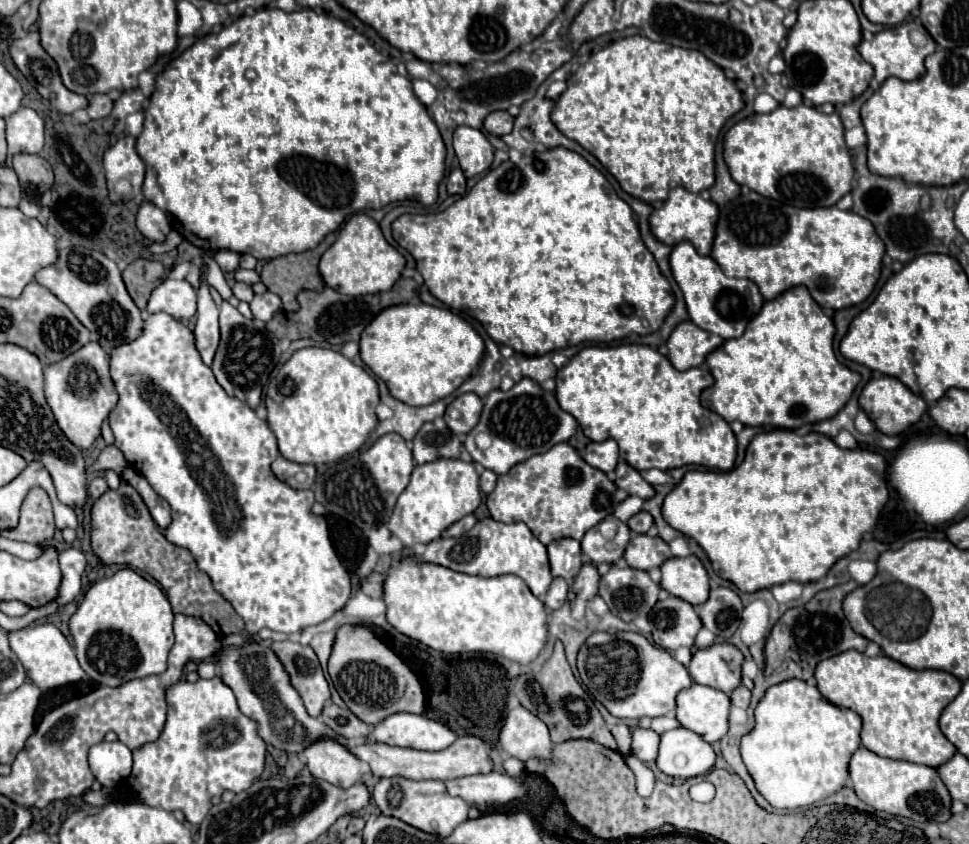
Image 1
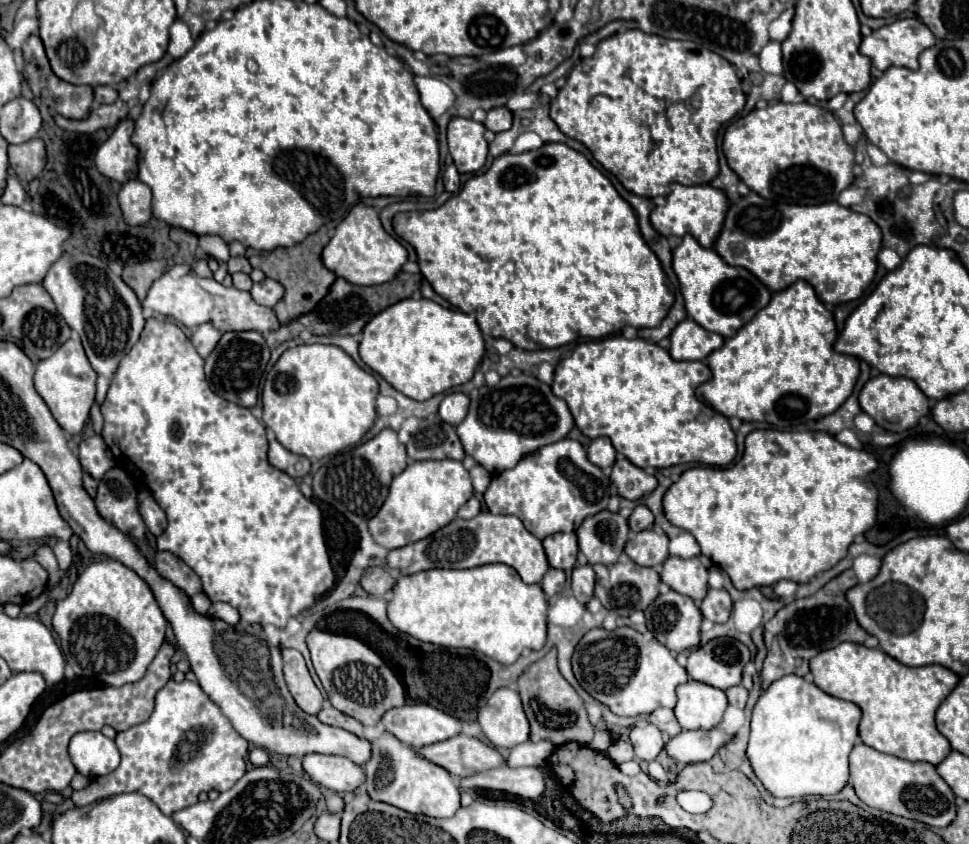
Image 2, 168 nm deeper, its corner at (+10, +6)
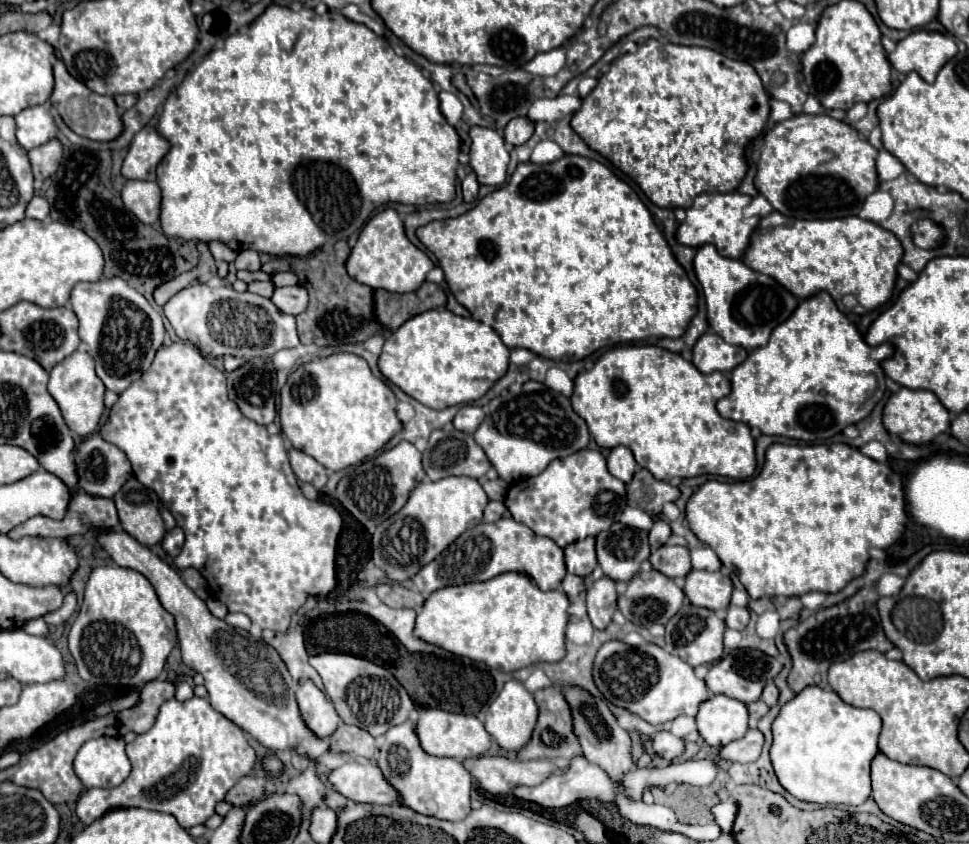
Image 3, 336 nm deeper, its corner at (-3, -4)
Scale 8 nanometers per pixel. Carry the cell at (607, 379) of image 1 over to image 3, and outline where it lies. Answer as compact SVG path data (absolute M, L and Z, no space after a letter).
M619 345L619 347L613 347L613 349L605 351L589 371L583 371L583 373L579 373L575 377L575 391L571 395L571 405L573 405L573 411L577 411L577 415L581 415L585 419L585 423L589 427L589 433L591 433L591 437L595 439L595 443L599 447L605 447L605 449L613 449L617 445L629 447L633 451L633 455L635 455L635 461L643 469L651 471L651 475L655 479L669 481L673 477L687 479L687 477L697 477L697 475L721 475L721 477L731 477L731 479L747 479L755 471L755 441L751 437L751 431L749 431L749 427L745 423L723 419L715 409L715 403L721 397L729 395L729 391L731 391L731 383L723 373L715 371L711 375L703 375L703 373L699 373L695 369L695 365L691 361L685 361L677 353L671 353L671 351L655 347L655 345Z

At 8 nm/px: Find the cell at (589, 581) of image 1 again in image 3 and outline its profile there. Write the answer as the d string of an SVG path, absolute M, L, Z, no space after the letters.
M609 577L595 581L587 591L587 611L589 611L591 623L597 629L605 629L611 623L615 609L617 609L615 581Z

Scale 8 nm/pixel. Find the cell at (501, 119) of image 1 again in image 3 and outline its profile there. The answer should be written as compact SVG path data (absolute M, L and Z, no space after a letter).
M515 117L505 127L505 141L509 145L523 145L533 135L533 121L527 117Z

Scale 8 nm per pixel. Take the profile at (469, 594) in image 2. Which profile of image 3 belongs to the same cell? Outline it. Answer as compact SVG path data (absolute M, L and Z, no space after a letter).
M501 573L483 583L465 583L433 591L417 611L413 635L449 653L515 673L539 661L565 657L569 599L563 591L541 591L527 575Z

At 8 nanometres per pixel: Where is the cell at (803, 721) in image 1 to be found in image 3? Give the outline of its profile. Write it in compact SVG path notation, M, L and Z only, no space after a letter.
M809 685L781 707L771 731L773 743L769 755L775 775L783 789L787 789L795 799L817 805L861 805L871 795L869 763L879 751L877 737L881 731L881 717L873 709L847 705L839 699L835 691Z

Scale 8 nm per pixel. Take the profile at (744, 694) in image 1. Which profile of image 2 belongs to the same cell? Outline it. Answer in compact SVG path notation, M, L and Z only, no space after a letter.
M736 685L736 687L728 689L728 691L726 691L726 695L728 695L730 705L734 705L734 707L738 707L738 709L744 709L746 699L748 699L748 691L746 691L742 685Z

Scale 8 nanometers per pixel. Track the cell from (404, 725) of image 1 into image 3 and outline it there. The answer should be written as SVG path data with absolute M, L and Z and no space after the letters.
M425 709L413 721L413 727L417 731L417 739L423 747L423 751L429 755L435 755L435 757L451 757L451 759L463 761L467 757L483 755L491 745L491 735L485 731L481 721L473 715L447 713L441 709Z

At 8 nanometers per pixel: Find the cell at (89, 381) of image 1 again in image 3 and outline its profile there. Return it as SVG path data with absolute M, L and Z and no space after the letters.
M75 351L73 355L65 357L59 365L55 365L51 369L51 379L49 379L49 393L51 397L57 401L63 419L67 423L67 427L79 435L79 437L89 437L91 433L97 431L99 419L103 415L103 397L105 397L105 385L101 383L101 379L97 379L95 373L95 363L93 357L89 353L83 351Z

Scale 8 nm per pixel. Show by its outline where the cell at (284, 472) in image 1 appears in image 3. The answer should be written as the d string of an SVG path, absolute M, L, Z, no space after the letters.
M289 449L289 459L291 459L291 469L301 483L311 483L317 489L321 489L327 483L325 467L319 465L313 457L297 449Z

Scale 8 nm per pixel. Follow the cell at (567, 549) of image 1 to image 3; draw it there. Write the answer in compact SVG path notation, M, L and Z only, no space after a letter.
M593 537L577 541L577 543L569 543L563 551L565 551L565 565L567 565L569 573L581 575L581 577L591 575L591 571L597 565L595 539Z

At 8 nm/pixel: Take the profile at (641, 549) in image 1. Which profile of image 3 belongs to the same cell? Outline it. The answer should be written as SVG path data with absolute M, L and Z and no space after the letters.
M661 545L649 557L649 563L667 577L685 577L691 571L689 549L679 545Z

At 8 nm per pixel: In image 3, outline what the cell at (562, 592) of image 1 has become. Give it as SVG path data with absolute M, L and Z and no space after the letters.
M565 575L565 579L561 581L561 591L569 599L575 599L583 591L583 579L577 577L577 575Z

